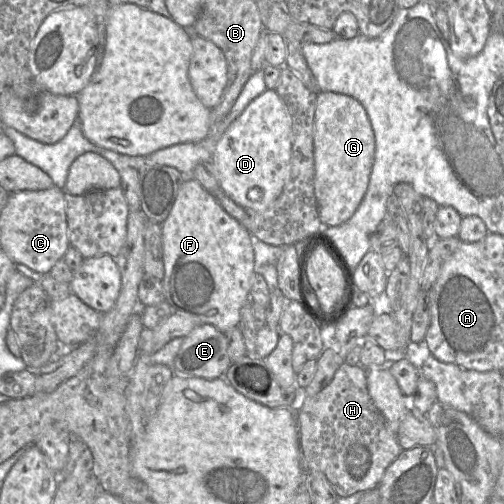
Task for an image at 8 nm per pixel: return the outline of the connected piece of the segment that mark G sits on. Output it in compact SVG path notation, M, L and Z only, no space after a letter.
M320 92L314 117L314 192L323 227L341 225L354 215L367 191L374 155L374 133L363 106L349 95Z

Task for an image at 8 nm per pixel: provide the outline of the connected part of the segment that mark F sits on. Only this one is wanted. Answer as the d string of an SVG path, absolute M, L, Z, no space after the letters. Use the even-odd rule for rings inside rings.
M192 177L181 184L167 219L161 224L164 277L162 281L165 301L174 310L195 325L210 324L222 333L239 325L240 311L250 302L250 290L255 273L254 238L237 220L231 217Z

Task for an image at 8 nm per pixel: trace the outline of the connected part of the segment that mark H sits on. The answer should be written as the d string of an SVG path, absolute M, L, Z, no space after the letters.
M342 363L327 387L313 397L305 397L297 412L297 423L304 472L319 471L325 474L339 497L348 497L378 487L386 469L403 451L397 433L392 431L369 395L366 369L361 365Z

